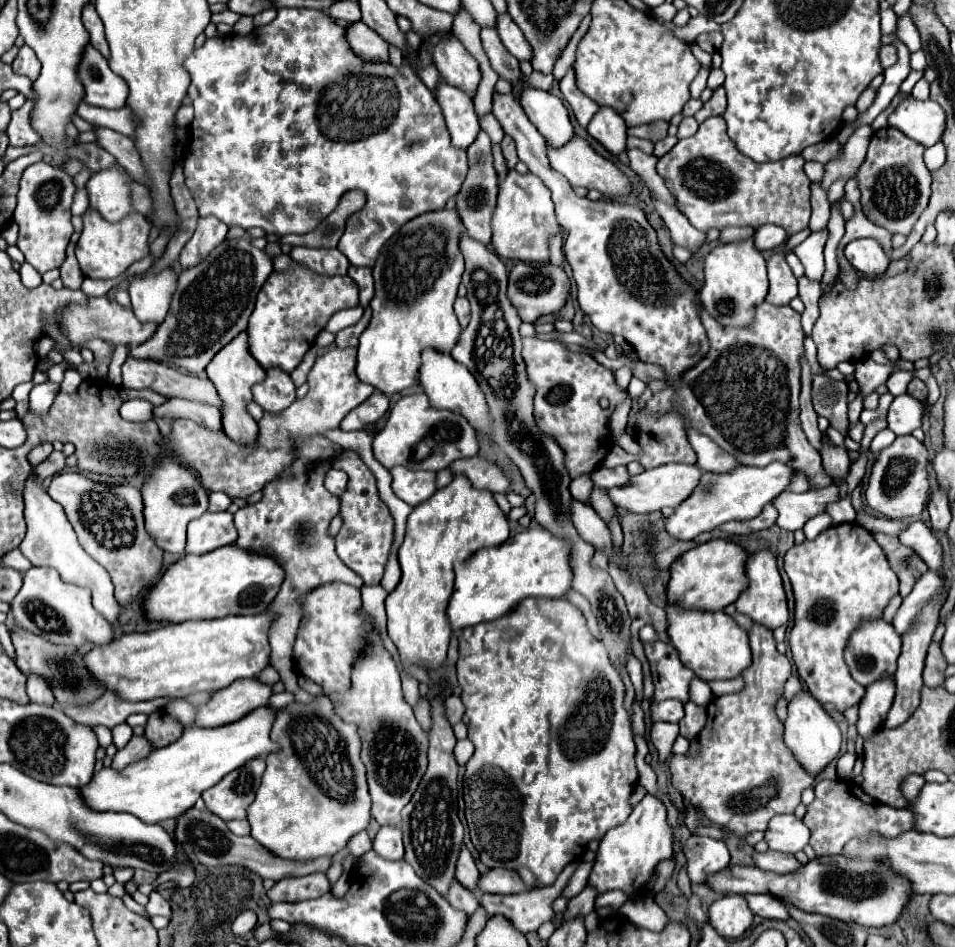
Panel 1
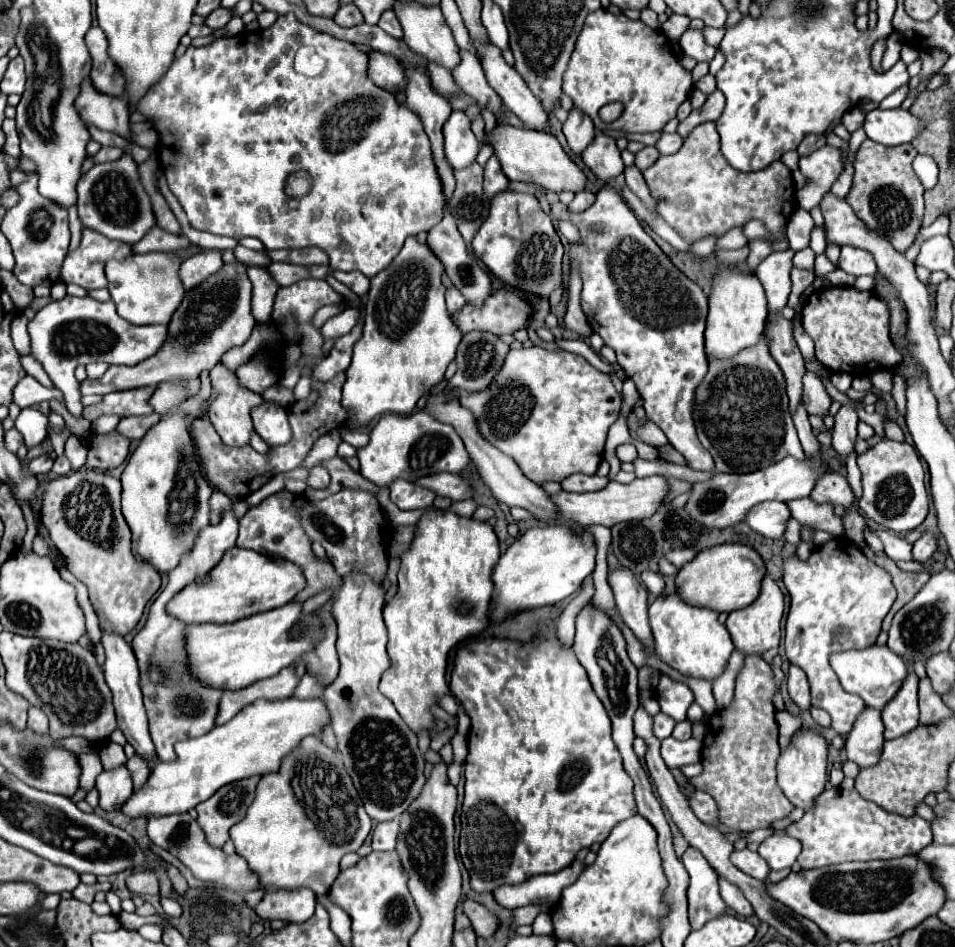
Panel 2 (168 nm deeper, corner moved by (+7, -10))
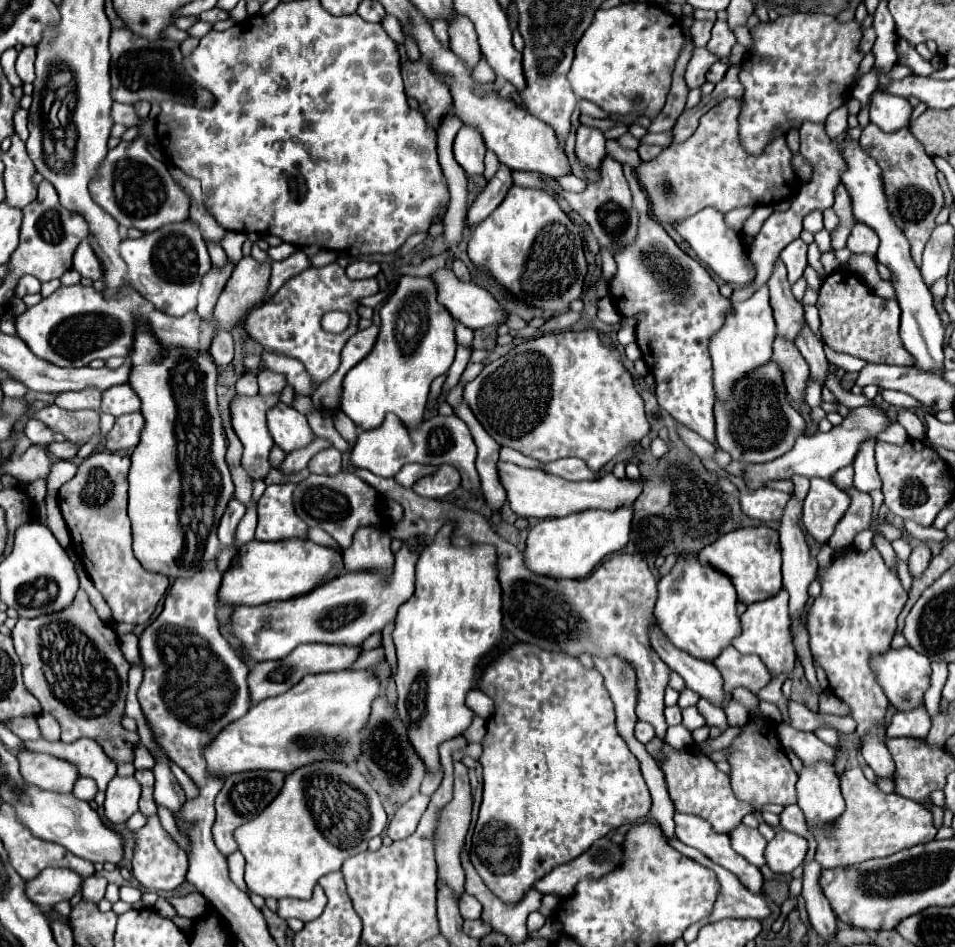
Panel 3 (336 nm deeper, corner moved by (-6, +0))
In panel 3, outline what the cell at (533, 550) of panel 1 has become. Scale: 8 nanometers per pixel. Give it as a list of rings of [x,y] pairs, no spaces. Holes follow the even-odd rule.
[[[619,507],[617,511],[587,509],[585,513],[573,513],[559,519],[543,519],[529,529],[527,545],[523,551],[525,565],[531,573],[561,579],[583,579],[611,553],[623,549],[631,531],[631,507]]]

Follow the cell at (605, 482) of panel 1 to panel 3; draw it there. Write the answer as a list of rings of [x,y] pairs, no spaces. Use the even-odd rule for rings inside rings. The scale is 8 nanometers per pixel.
[[[557,459],[545,465],[545,471],[551,475],[559,475],[569,481],[585,481],[585,479],[597,479],[599,473],[593,469],[587,469],[585,461],[579,459]]]

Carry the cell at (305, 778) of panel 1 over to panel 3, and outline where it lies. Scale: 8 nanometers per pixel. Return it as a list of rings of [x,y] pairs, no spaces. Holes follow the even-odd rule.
[[[317,761],[315,765],[295,769],[295,773],[285,777],[279,797],[275,797],[259,817],[235,829],[235,841],[245,857],[245,883],[261,897],[309,899],[323,875],[339,871],[347,857],[365,851],[367,841],[381,835],[385,825],[387,815],[381,797],[357,769],[343,765],[341,761]]]

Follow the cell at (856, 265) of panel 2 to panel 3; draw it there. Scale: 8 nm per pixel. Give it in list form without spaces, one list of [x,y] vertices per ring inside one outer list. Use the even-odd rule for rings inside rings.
[[[857,223],[853,229],[851,229],[851,235],[847,239],[847,247],[851,253],[867,253],[867,255],[877,255],[877,249],[879,249],[879,237],[877,233],[863,225],[863,223]]]

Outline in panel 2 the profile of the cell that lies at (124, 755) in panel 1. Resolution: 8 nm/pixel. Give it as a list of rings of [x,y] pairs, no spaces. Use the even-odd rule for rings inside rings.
[[[124,765],[112,771],[104,771],[96,779],[96,789],[100,793],[100,809],[106,813],[114,813],[132,795],[130,773]]]

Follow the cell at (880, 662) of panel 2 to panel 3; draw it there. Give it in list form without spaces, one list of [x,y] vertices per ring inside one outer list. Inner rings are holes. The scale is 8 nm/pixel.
[[[911,647],[901,649],[889,649],[887,653],[871,657],[871,671],[875,673],[875,679],[879,681],[883,693],[887,695],[889,703],[895,709],[913,709],[923,703],[923,693],[929,687],[929,675],[931,675],[931,661],[917,653]]]

